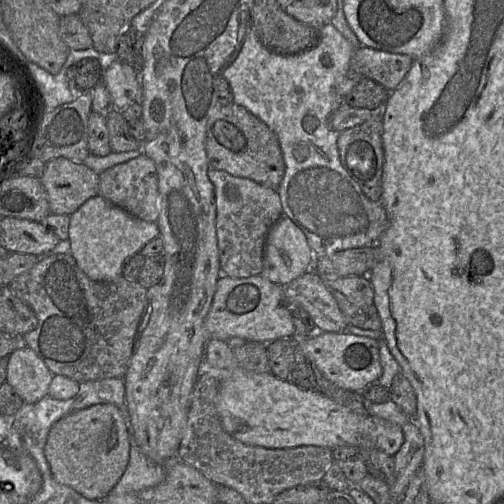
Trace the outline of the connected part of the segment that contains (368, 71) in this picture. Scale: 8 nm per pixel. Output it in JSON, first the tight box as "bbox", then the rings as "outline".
{"bbox":[353,46,415,91],"outline":[[[359,46],[353,55],[355,70],[364,77],[394,91],[405,79],[415,59],[404,54],[394,54]]]}

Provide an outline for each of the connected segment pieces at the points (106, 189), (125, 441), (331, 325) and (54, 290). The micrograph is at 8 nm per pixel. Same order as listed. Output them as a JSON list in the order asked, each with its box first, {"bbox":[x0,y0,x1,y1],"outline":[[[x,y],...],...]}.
[{"bbox":[98,153,159,223],"outline":[[[142,153],[137,158],[106,169],[99,174],[98,195],[141,220],[156,223],[159,216],[159,190],[154,161]]]},{"bbox":[44,403,131,500],"outline":[[[104,403],[74,411],[50,429],[44,446],[54,480],[89,500],[99,500],[114,488],[129,462],[131,435],[122,412]]]},{"bbox":[284,270,349,332],"outline":[[[313,270],[284,287],[291,304],[304,308],[315,323],[314,332],[344,332],[349,326],[325,282]]]},{"bbox":[9,253,147,383],"outline":[[[71,253],[40,259],[28,271],[15,277],[9,288],[34,312],[37,326],[23,335],[25,345],[45,363],[53,375],[64,375],[79,383],[106,378],[124,378],[133,351],[135,336],[147,305],[147,289],[123,275],[111,281],[93,281],[78,267]]]}]

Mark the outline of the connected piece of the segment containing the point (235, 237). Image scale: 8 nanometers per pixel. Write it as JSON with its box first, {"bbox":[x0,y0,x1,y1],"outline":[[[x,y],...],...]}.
{"bbox":[208,168,283,278],"outline":[[[209,168],[208,178],[214,186],[221,274],[231,278],[248,278],[262,274],[267,233],[283,215],[278,193],[271,187],[221,170]]]}

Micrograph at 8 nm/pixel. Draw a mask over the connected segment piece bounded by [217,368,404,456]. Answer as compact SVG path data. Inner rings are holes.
M242 368L234 369L231 376L228 379L226 379L224 382L222 382L220 386L218 396L217 396L217 413L222 428L234 439L247 445L259 446L259 447L270 448L270 449L293 448L298 446L309 446L309 445L320 446L329 449L334 449L340 446L355 446L359 449L378 449L390 456L394 456L399 451L399 449L401 448L404 442L404 436L403 436L401 426L392 423L390 421L387 421L374 414L360 414L360 413L355 413L353 411L350 411L349 409L338 404L334 400L321 394L318 391L301 389L288 380L281 380L277 378L271 372L253 373L253 372L248 372Z

